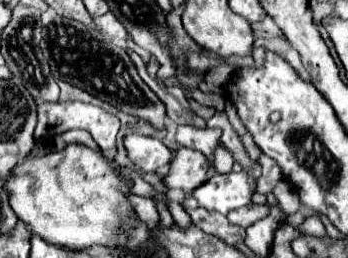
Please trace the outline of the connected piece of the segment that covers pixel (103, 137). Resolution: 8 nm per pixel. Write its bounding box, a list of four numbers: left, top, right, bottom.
[35,101,119,153]

